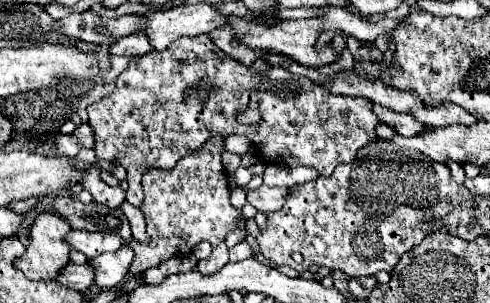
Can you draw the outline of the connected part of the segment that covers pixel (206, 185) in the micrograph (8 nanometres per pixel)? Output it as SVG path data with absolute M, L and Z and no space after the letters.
M209 138L201 150L183 156L171 170L149 170L147 174L143 174L145 198L141 210L147 222L147 234L151 242L125 242L135 252L129 274L139 276L147 268L157 266L161 260L167 260L177 254L189 254L193 246L201 240L207 240L211 246L217 246L231 230L235 230L241 212L235 210L229 202L231 194L225 168L221 166L221 152L223 138Z

